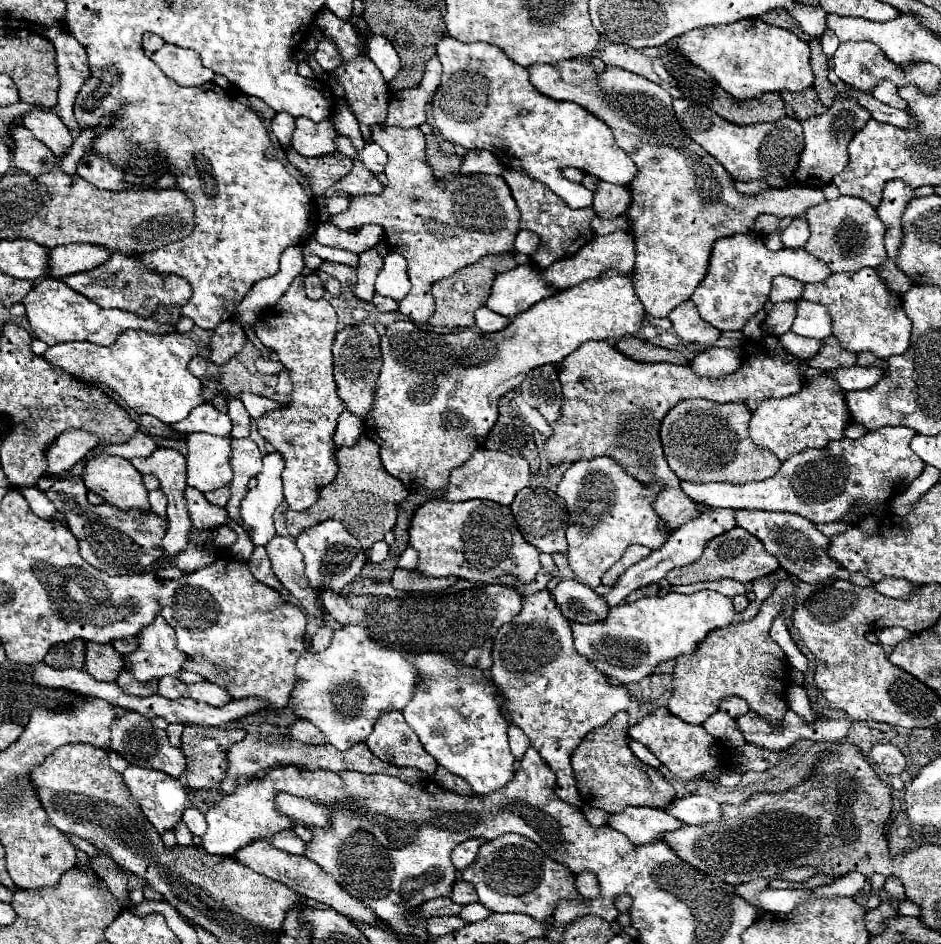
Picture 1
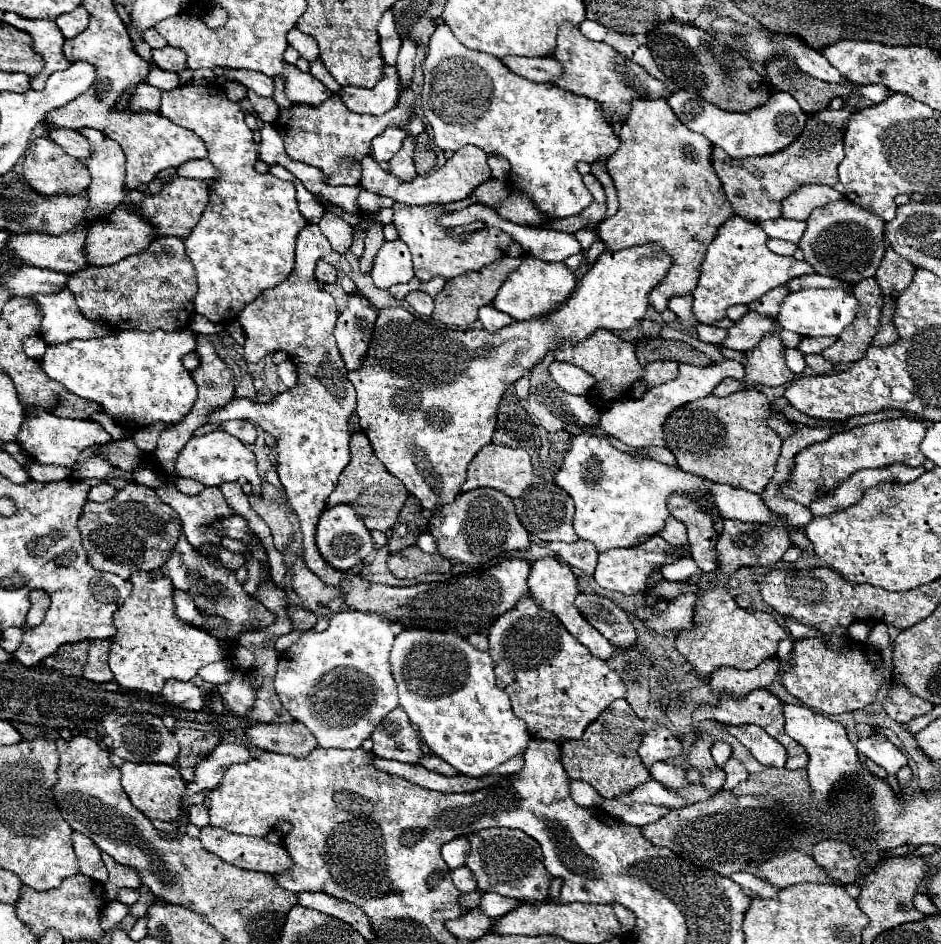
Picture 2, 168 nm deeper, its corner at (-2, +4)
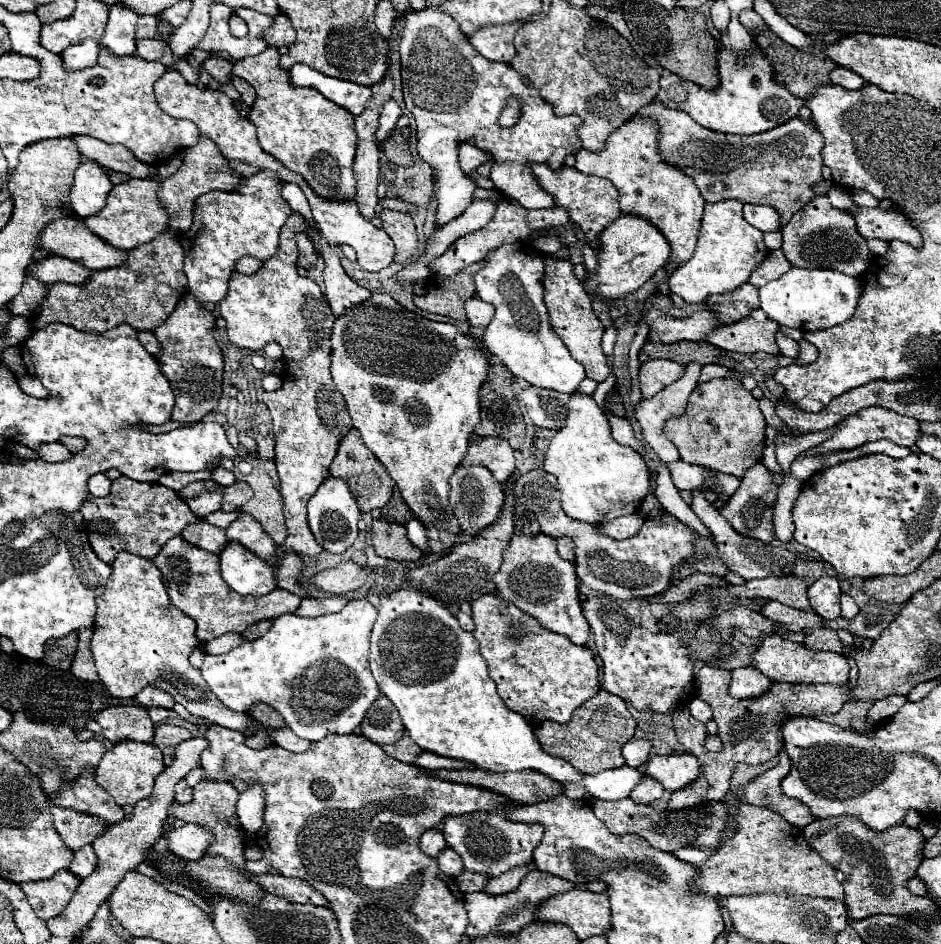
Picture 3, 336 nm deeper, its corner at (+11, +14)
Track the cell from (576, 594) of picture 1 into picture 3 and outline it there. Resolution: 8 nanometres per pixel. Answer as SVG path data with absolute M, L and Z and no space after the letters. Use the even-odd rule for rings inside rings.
M608 596L582 598L580 606L594 632L598 656L602 658L604 690L620 696L626 702L632 702L632 706L638 710L654 712L668 712L670 708L690 702L696 696L694 684L690 684L694 662L676 636L642 630L628 618L624 608L620 608Z

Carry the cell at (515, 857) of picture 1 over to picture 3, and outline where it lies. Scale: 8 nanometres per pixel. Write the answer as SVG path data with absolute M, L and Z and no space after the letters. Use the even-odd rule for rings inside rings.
M476 812L466 816L450 816L444 820L444 838L450 848L454 848L468 872L478 872L488 878L510 872L516 866L526 866L532 862L532 850L542 840L540 824L516 824L508 822L498 812Z

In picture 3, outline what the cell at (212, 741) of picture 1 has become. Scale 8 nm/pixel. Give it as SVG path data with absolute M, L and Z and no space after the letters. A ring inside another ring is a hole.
M160 724L156 726L156 736L154 736L154 744L162 750L164 754L164 764L170 766L174 762L174 750L180 742L192 738L188 728L182 726L172 726L172 724Z

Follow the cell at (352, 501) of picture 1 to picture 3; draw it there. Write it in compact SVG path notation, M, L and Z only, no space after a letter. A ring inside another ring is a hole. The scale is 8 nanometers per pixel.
M350 428L350 432L340 440L340 446L338 446L338 454L330 466L330 476L332 478L342 478L352 496L356 498L358 502L358 508L360 512L372 512L374 508L384 508L388 504L388 500L392 498L392 488L394 488L394 480L388 476L386 468L382 466L382 462L378 462L378 458L366 448L366 444L362 442L360 434Z

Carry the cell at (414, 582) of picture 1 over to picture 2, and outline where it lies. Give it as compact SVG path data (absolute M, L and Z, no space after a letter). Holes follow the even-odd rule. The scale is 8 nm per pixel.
M417 546L403 548L397 554L387 556L387 566L397 578L417 578L419 574L427 572L449 572L451 562L437 554L425 554Z

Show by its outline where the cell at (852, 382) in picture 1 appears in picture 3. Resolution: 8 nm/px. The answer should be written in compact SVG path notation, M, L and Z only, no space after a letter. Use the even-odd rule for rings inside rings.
M778 332L778 334L776 334L776 342L778 342L780 352L782 352L784 356L788 356L788 358L798 358L800 346L798 346L796 340L792 340L792 338L788 338L788 336L784 336L784 334Z

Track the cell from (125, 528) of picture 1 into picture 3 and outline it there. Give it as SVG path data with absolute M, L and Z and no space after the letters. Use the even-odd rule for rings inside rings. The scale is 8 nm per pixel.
M120 476L118 480L114 480L106 498L86 500L80 512L84 516L90 546L106 564L112 564L118 552L154 558L164 542L180 536L186 526L194 524L192 510L188 510L188 504L184 504L174 490L156 482L138 482L128 476Z

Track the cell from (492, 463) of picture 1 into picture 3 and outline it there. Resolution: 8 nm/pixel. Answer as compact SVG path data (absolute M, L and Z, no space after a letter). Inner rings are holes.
M472 434L468 454L464 456L462 466L484 466L494 474L494 478L500 484L506 484L516 470L514 450L504 438L496 436L482 438L478 434Z

